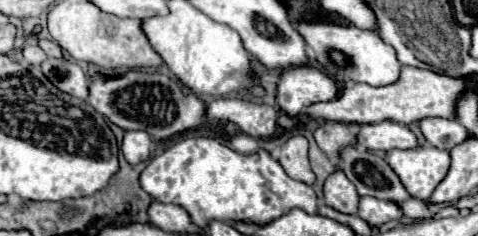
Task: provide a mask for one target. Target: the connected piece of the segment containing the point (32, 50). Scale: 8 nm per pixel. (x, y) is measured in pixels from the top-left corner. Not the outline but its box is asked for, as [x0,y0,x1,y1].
[23,45,47,65]

